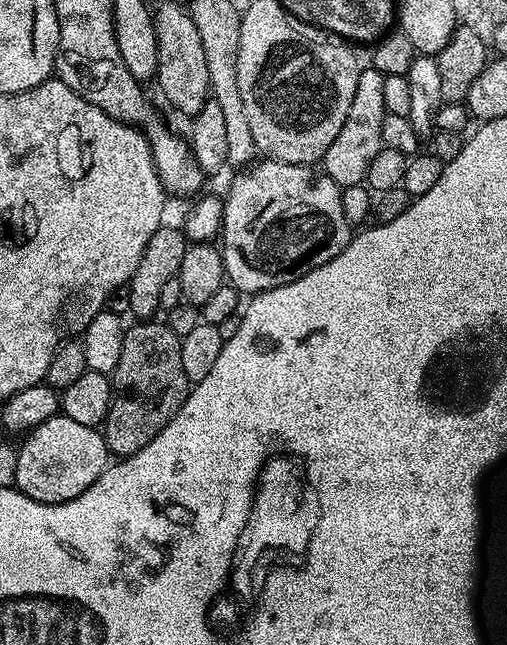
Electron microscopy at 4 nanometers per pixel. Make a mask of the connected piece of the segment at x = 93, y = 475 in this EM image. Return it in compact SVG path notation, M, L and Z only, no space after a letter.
M63 414L54 415L46 422L42 422L37 428L27 433L23 440L24 445L19 446L16 453L17 476L15 487L43 504L61 504L78 498L78 494L82 494L90 486L94 486L94 482L103 474L104 469L110 463L108 444L103 435L97 429L82 426L82 422L74 422L74 418Z

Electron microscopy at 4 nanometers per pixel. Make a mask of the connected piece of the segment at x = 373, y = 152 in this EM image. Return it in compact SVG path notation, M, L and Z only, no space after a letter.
M361 67L358 74L358 90L354 90L354 102L350 102L350 111L346 114L346 122L342 122L342 130L330 142L330 150L326 150L322 161L322 171L338 185L341 190L364 184L368 178L370 162L378 155L378 150L384 147L382 142L382 118L384 103L382 102L382 82L384 76L377 68Z

